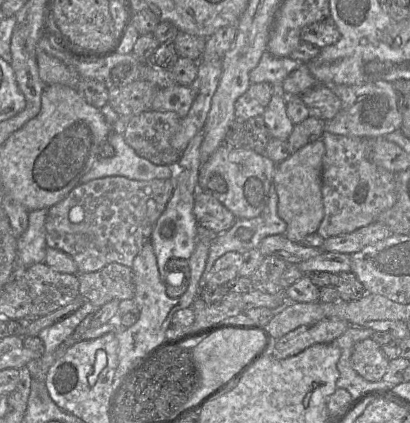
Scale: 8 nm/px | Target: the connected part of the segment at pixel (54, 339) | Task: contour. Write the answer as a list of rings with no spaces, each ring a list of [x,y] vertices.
[[[89,302],[84,304],[74,313],[61,321],[44,328],[38,334],[44,344],[43,355],[50,355],[56,351],[61,343],[69,338],[84,318],[95,312],[95,307]]]

